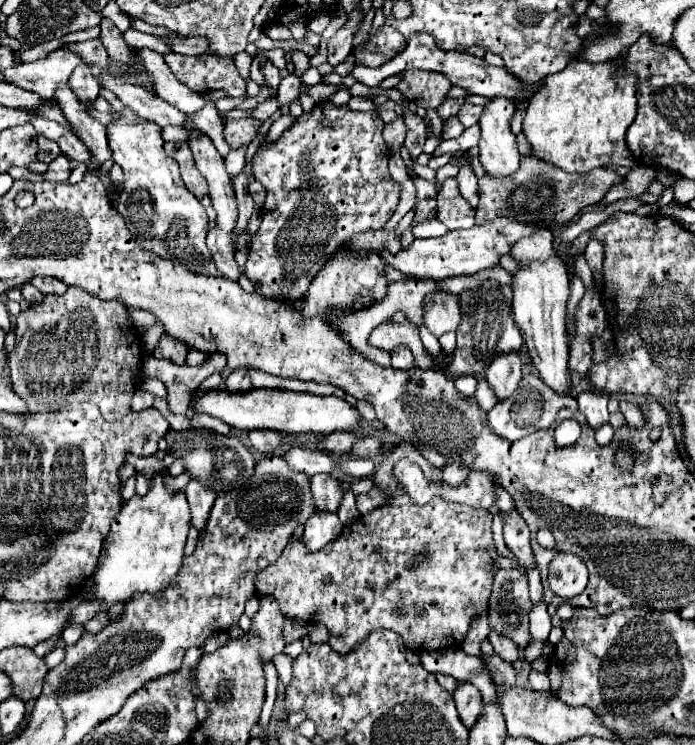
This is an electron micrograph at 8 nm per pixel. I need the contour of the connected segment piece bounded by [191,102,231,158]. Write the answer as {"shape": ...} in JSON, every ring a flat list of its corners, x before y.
{"shape":[[207,102,203,110,199,110,199,114,191,116,191,122,195,126,199,126,215,144,217,152,225,158,229,152,231,152,231,146,223,140,223,122,221,122,221,116,215,108,215,102]]}

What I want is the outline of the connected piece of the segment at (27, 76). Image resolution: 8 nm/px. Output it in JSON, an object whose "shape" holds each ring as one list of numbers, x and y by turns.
{"shape":[[59,48,39,62,7,68,5,80,19,88,37,92,43,98,53,98,57,86,61,82,67,82,73,70,81,64,83,58,79,58,79,54,71,52,69,48]]}

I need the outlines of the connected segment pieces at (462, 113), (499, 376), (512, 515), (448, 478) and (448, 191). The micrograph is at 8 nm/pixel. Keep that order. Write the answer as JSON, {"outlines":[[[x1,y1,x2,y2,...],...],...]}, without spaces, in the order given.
{"outlines":[[[463,104,463,108,459,110,457,116,459,116,461,124,463,124,465,128,469,128,469,126,473,126,473,124,479,122,479,118,481,118,481,106,475,106,475,104]],[[515,352,497,356,485,372,485,378,487,378,487,382,499,402,503,402,515,394,515,390,519,388,521,376,523,376,521,374,521,360]],[[517,510,509,512,503,516,503,534,505,534,505,544,507,548,515,554,517,564,525,570,525,574,529,574,537,562,529,544,529,528,527,522,521,518,521,514]],[[447,464,443,468,443,482,447,482,449,486,455,486,455,488,461,486,467,480,467,476,469,476,469,470,463,464]],[[449,178,443,182,443,186,437,192,437,218,449,228,471,228,475,224,475,210,469,208,467,202,463,202,455,178]]]}

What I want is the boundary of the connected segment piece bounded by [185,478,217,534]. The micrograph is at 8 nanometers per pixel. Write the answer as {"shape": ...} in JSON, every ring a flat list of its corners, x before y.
{"shape":[[193,478,187,488,185,488,185,496,189,500,191,506,191,514,193,514,193,526,199,530,199,534,205,532,207,520,209,520,209,512,213,508,213,502,217,498,217,492,207,488,205,484,201,484,199,478]]}

